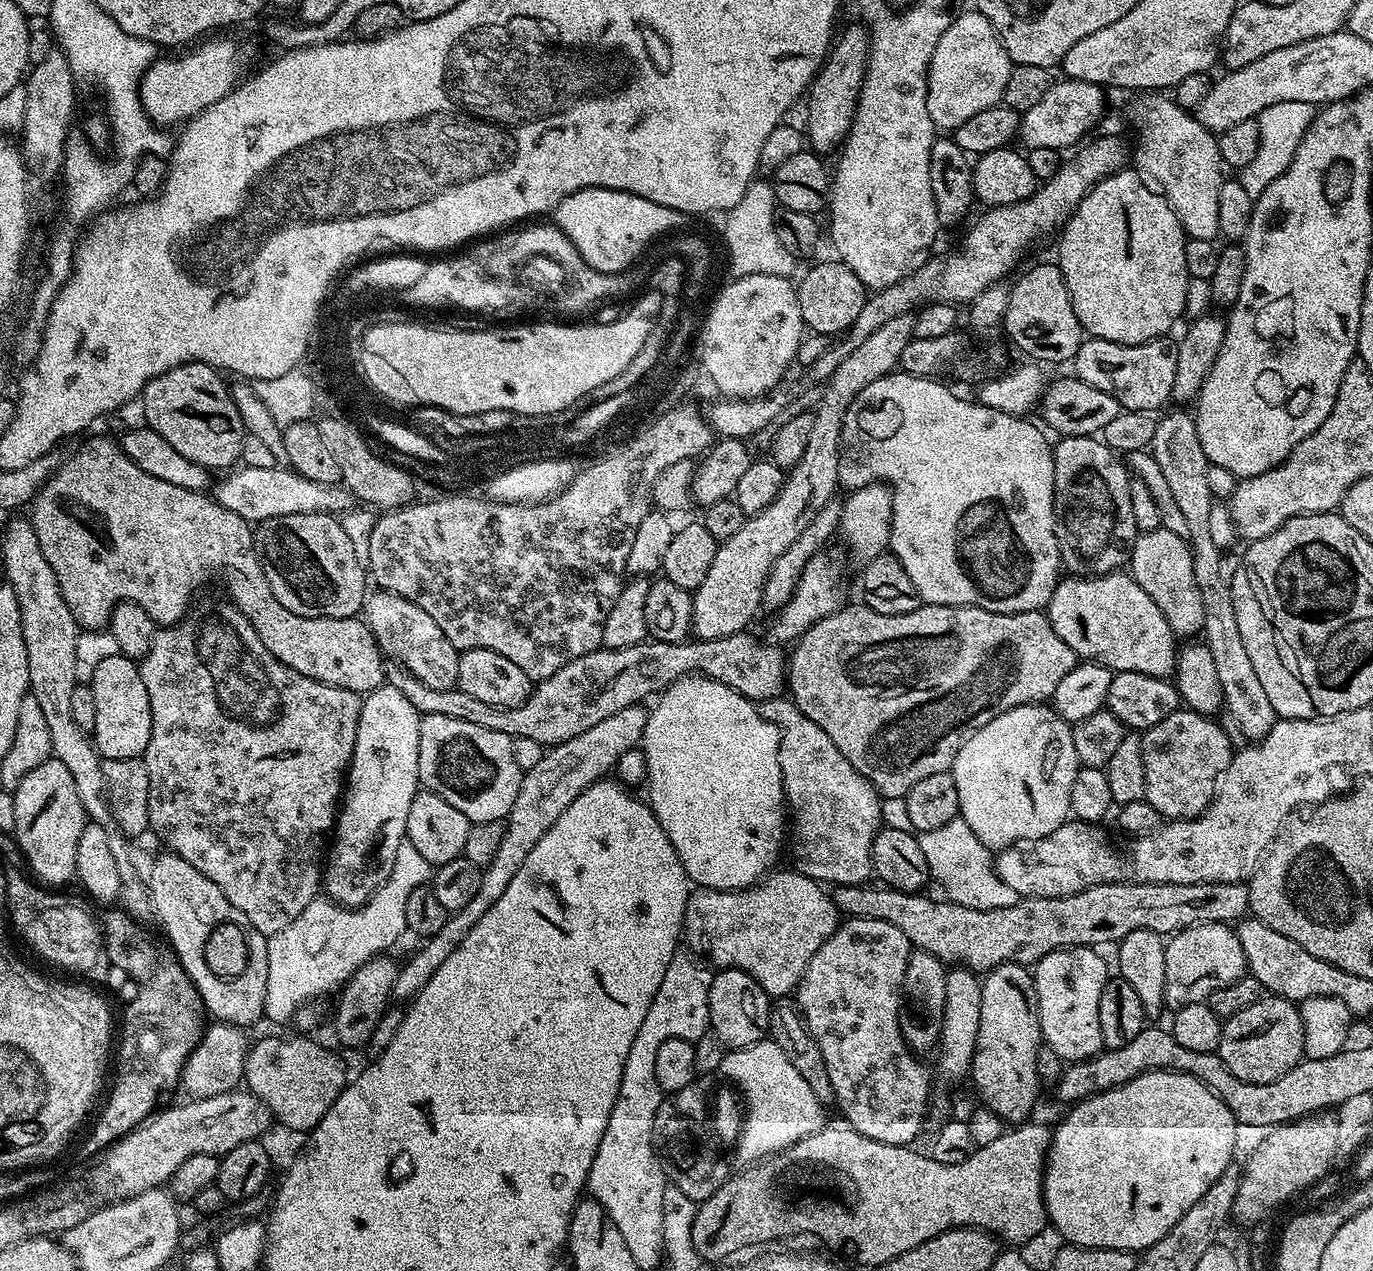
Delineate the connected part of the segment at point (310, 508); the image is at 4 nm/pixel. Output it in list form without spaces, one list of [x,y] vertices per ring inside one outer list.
[[[240,466],[225,476],[228,477],[220,485],[215,485],[214,499],[226,506],[226,510],[234,510],[234,514],[249,522],[269,520],[286,514],[343,514],[352,511],[354,507],[354,497],[343,483],[310,482],[310,478],[302,478],[291,467],[277,466],[270,470],[258,470]]]

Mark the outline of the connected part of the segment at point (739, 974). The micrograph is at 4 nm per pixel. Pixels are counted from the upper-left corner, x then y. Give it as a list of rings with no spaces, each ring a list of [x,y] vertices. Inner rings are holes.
[[[721,968],[713,975],[708,1005],[710,1031],[724,1043],[725,1049],[745,1048],[757,1044],[769,1035],[768,1023],[772,1017],[773,1001],[766,990],[762,990],[762,986],[758,986],[758,982],[754,982],[754,978],[750,978],[750,974],[742,970]]]

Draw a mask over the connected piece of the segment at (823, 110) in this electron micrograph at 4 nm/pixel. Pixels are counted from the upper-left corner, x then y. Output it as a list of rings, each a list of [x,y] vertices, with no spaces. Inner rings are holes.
[[[863,23],[852,24],[844,33],[835,37],[824,65],[816,71],[806,93],[808,100],[808,130],[806,140],[811,151],[817,154],[835,153],[852,131],[852,119],[860,97],[860,87],[868,69],[868,55],[872,45],[872,34]]]

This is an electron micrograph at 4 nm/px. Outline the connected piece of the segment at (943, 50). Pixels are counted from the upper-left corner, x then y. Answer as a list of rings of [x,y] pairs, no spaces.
[[[961,11],[952,24],[944,31],[942,38],[938,38],[938,46],[934,46],[932,61],[928,63],[928,93],[926,94],[926,110],[930,110],[930,118],[937,129],[954,130],[962,126],[962,122],[974,118],[981,110],[990,110],[1001,103],[1006,90],[1006,78],[1010,78],[1014,65],[1004,44],[997,36],[994,26],[980,12]]]

